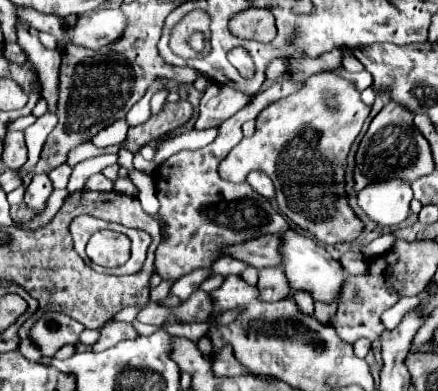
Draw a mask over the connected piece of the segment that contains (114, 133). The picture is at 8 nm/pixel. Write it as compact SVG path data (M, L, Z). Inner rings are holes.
M117 119L115 123L103 127L93 139L91 143L97 145L98 148L109 147L109 145L121 145L127 137L127 131L129 131L129 123L127 119Z

